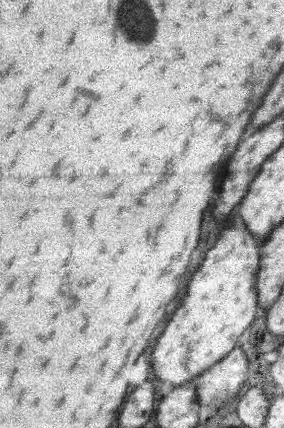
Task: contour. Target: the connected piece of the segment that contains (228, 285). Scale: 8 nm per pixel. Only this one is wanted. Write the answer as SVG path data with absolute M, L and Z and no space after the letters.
M230 226L220 232L214 246L206 251L206 256L192 274L192 280L188 282L188 290L186 290L186 296L182 298L182 304L174 310L170 322L167 322L153 346L154 350L150 352L150 368L156 380L168 382L172 388L176 388L218 363L218 360L221 360L238 344L236 338L249 328L256 312L255 276L260 257L258 250L259 243L246 231L246 226L241 228Z

